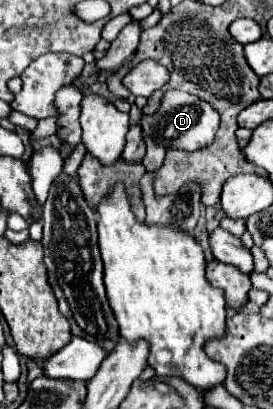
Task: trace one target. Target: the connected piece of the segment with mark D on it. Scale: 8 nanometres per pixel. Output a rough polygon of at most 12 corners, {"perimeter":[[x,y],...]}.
{"perimeter":[[164,91],[146,137],[198,151],[214,141],[220,113],[184,91]]}

